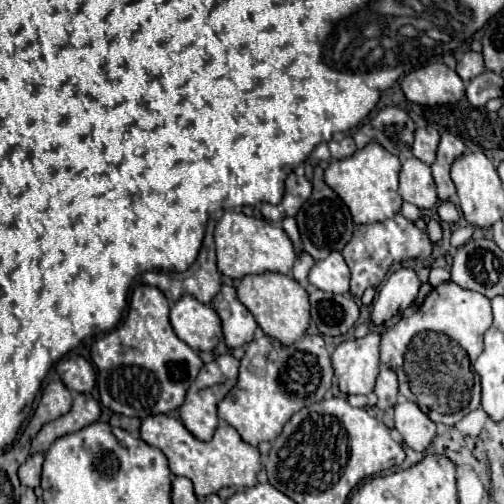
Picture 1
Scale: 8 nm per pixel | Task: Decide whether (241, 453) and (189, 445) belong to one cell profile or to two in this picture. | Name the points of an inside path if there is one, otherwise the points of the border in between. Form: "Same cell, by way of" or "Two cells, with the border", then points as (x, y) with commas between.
Same cell, by way of (215, 444)

